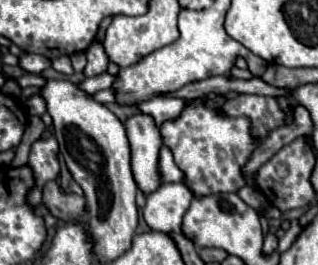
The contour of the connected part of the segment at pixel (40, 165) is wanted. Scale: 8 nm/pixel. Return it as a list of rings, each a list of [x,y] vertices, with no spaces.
[[[40,138],[32,144],[30,148],[30,160],[28,160],[34,178],[36,178],[36,188],[28,194],[28,202],[32,206],[40,204],[42,198],[42,186],[48,180],[54,180],[60,172],[60,162],[58,162],[58,142],[56,138]]]

